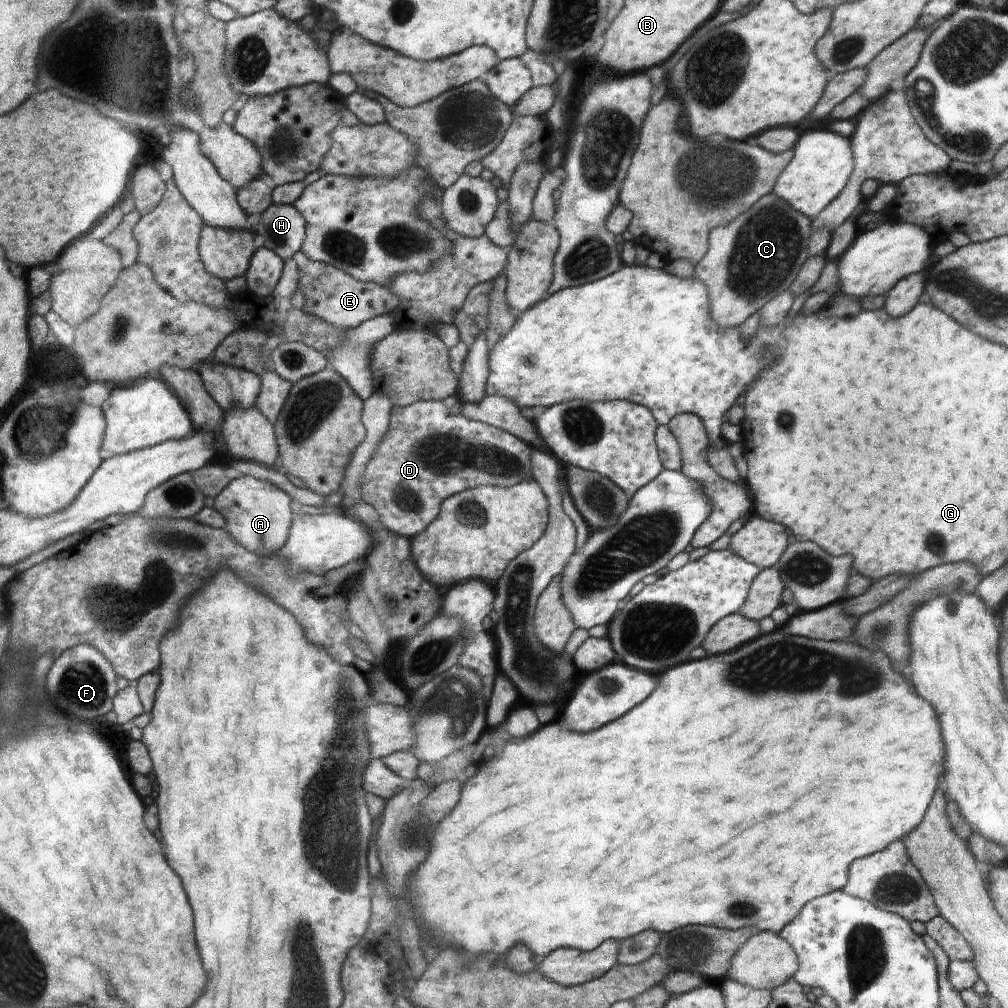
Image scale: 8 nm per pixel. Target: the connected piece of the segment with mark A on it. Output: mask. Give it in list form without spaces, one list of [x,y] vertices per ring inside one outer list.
[[[233,475],[232,482],[215,500],[215,507],[228,519],[226,529],[242,546],[259,557],[270,557],[282,550],[293,524],[292,498],[267,480],[251,475]]]

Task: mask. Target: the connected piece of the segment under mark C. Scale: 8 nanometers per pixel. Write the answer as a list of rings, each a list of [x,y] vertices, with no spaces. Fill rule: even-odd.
[[[770,192],[750,208],[750,212],[738,216],[734,224],[716,227],[709,236],[709,250],[704,258],[695,264],[693,277],[706,283],[709,291],[711,316],[719,327],[738,327],[746,318],[760,311],[775,296],[788,290],[797,275],[800,274],[804,261],[809,257],[809,240],[812,231],[812,219]]]

